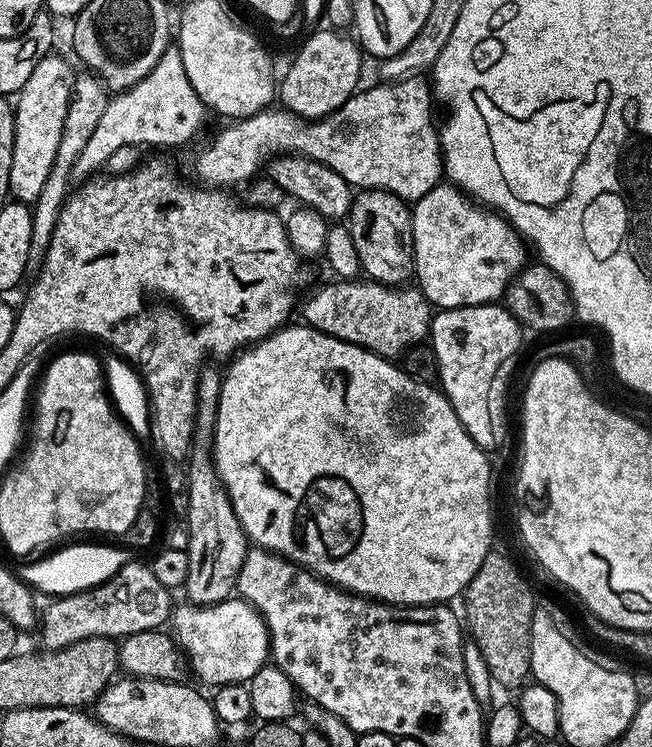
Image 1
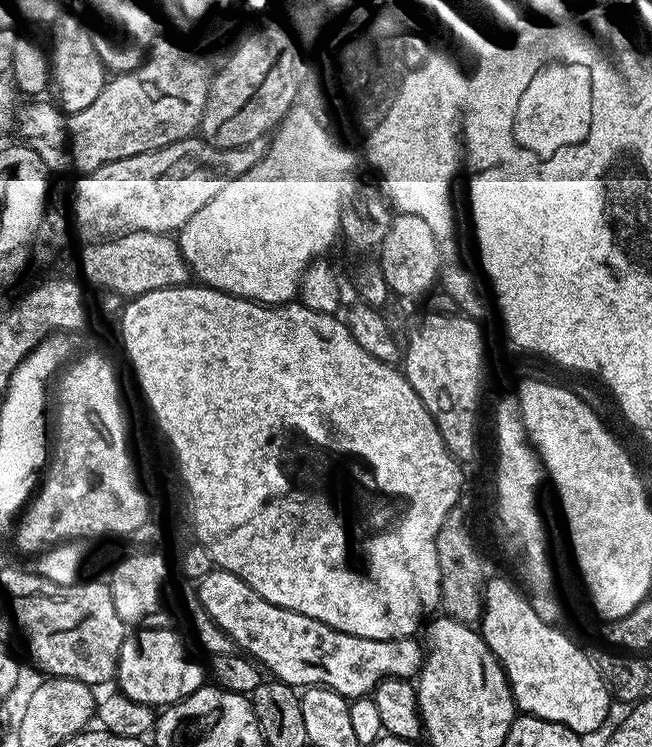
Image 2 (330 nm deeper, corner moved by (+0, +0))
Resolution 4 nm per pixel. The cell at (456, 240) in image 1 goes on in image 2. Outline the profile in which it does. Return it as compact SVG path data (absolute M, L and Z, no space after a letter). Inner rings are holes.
M396 214L389 233L378 249L378 265L385 275L389 291L396 296L423 297L429 291L427 288L437 283L440 275L440 247L441 241L426 221L414 214Z

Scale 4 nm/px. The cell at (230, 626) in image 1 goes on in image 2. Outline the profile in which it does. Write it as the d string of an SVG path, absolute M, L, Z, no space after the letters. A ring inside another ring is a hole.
M145 628L136 630L125 639L120 653L116 658L115 683L120 683L119 691L128 699L134 702L147 704L149 706L167 706L177 704L182 698L194 694L194 690L205 687L206 668L188 653L188 648L184 645L185 637L179 631L171 628Z

